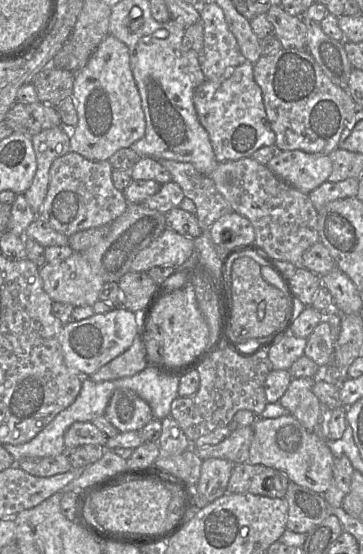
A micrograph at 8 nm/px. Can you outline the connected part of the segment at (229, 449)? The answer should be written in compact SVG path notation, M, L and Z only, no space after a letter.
M242 426L235 428L228 437L216 445L188 448L187 450L193 450L201 460L220 458L233 464L240 464L248 462L252 439L253 427Z

